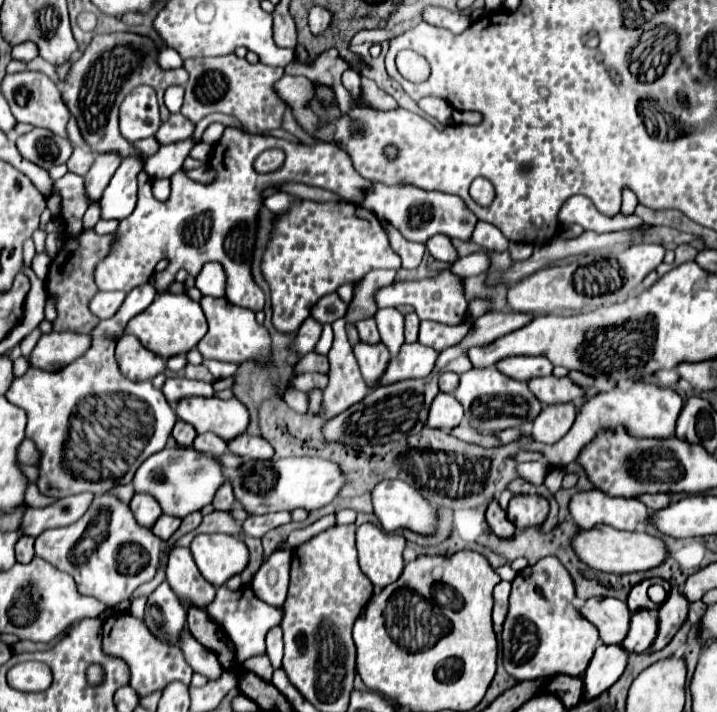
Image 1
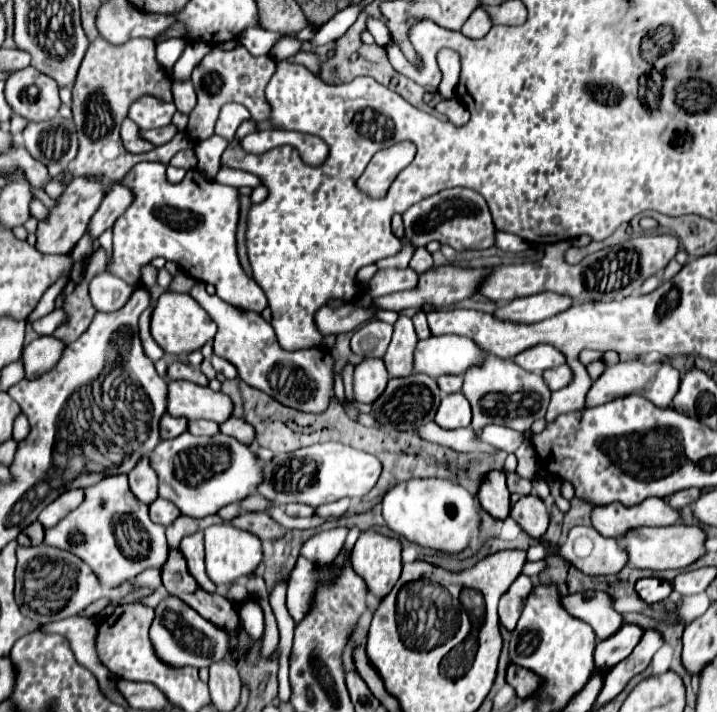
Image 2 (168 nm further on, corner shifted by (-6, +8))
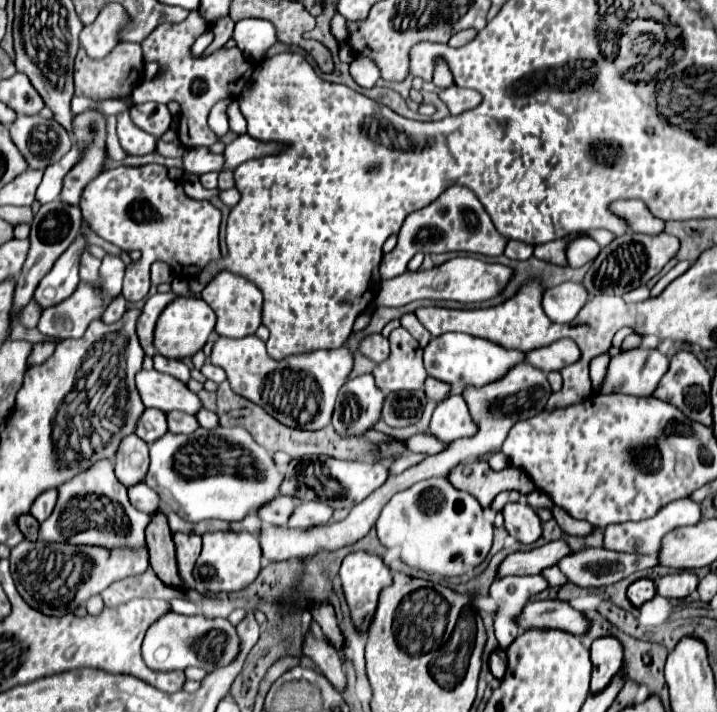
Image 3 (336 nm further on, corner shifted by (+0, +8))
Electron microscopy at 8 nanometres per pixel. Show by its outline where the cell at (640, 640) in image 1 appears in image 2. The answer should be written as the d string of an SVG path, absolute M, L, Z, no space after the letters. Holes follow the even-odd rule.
M623 625L617 633L613 633L609 639L599 641L595 649L595 669L599 673L607 673L613 669L619 661L627 659L639 639L643 637L643 629L637 625Z

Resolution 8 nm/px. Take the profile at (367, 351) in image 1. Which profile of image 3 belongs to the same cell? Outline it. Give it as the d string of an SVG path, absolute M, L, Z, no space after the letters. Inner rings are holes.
M371 373L349 379L337 397L333 427L341 435L363 435L379 419L385 393L377 389Z

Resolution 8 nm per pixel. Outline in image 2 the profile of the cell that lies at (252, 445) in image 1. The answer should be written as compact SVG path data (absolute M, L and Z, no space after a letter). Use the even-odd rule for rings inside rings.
M229 417L225 423L221 423L219 431L223 431L225 435L235 437L239 441L247 441L247 445L251 445L253 437L255 437L251 425L247 425L243 419L237 419L237 417Z

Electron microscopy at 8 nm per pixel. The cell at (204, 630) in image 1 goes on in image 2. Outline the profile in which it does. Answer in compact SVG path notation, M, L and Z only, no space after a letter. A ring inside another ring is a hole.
M169 549L169 557L161 569L163 585L169 595L179 597L191 609L195 609L201 617L215 621L215 625L225 625L229 633L235 633L239 627L239 617L231 605L231 601L217 593L203 591L197 581L187 571L185 557L179 549Z

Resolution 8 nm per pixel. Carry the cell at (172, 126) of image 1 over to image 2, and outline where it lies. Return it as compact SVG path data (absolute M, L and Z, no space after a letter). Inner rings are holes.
M167 125L167 127L163 127L163 129L151 129L151 131L139 131L141 139L145 139L145 141L153 143L155 147L159 147L159 145L165 145L167 141L171 141L175 133L177 133L177 127L175 127L175 125Z

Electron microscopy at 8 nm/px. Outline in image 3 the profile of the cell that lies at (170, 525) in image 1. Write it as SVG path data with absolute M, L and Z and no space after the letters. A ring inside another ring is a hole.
M139 483L135 487L129 489L129 499L131 503L147 513L147 515L153 515L153 513L159 513L159 507L161 507L161 501L157 497L157 493L153 493L153 489L149 489L145 483Z

